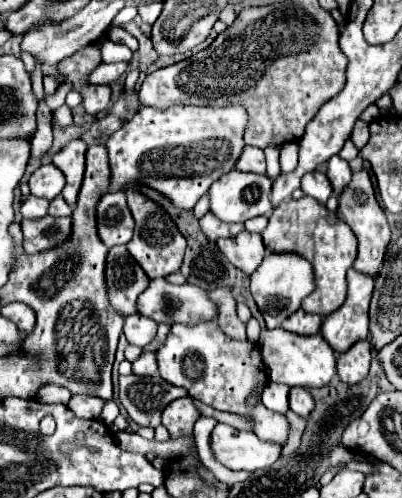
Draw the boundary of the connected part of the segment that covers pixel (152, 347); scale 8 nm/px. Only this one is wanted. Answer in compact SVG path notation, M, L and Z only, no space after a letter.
M160 324L160 326L158 326L158 334L156 334L156 338L154 338L150 344L146 345L143 348L143 351L156 352L158 348L164 344L164 340L166 340L168 332L170 332L170 328L168 328L166 324Z

